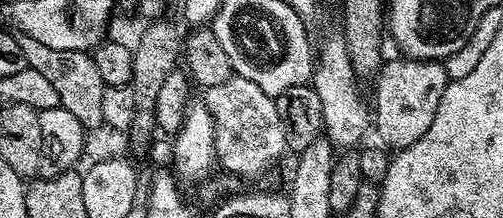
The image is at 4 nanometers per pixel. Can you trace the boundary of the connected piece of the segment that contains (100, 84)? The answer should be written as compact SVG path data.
M21 34L19 41L26 63L39 72L43 72L43 76L47 76L47 80L51 80L55 92L59 92L60 106L67 112L72 112L79 119L79 124L85 126L86 131L102 125L103 92L106 85L103 76L99 76L99 71L95 68L92 53L84 50L47 48L47 44L39 44L39 40L31 40L31 36L26 34Z

